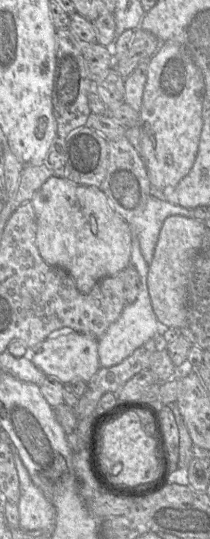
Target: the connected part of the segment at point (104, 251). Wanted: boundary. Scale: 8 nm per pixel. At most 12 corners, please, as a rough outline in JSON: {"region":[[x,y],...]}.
{"region":[[52,176],[36,246],[82,294],[130,265],[132,229],[100,188]]}

